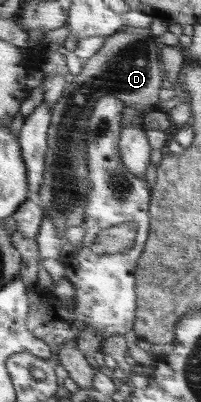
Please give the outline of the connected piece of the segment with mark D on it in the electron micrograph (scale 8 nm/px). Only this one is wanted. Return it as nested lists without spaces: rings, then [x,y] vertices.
[[[123,26],[118,32],[105,38],[102,47],[85,64],[82,71],[74,76],[72,83],[67,83],[60,99],[51,109],[51,122],[48,131],[48,154],[45,157],[45,173],[35,198],[45,210],[52,223],[57,227],[60,239],[65,238],[68,227],[81,226],[85,221],[89,199],[89,167],[87,166],[85,129],[93,113],[93,107],[104,96],[117,96],[125,100],[128,107],[142,113],[158,108],[158,93],[163,81],[164,72],[160,69],[160,45],[152,39],[149,27]]]

